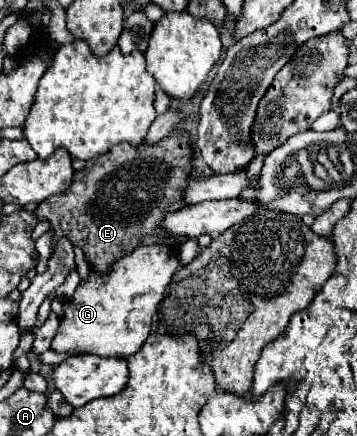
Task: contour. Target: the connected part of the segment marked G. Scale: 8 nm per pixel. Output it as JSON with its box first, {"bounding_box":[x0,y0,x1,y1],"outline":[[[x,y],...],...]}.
{"bounding_box":[52,246,180,358],"outline":[[[138,246],[128,256],[116,260],[110,272],[100,274],[90,268],[90,276],[70,298],[64,298],[64,316],[52,340],[52,350],[60,354],[92,354],[100,358],[128,358],[146,342],[152,316],[164,298],[166,286],[180,268],[174,250],[166,246]]]}

